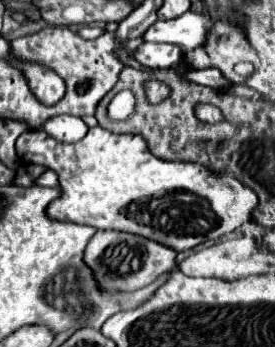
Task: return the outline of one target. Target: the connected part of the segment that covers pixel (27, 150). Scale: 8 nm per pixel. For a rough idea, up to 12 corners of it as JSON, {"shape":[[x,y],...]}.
{"shape":[[21,133],[57,173],[49,219],[175,251],[249,221],[257,195],[143,137]]}

